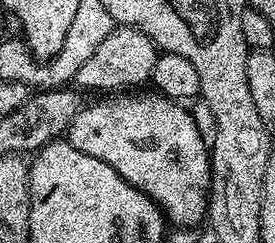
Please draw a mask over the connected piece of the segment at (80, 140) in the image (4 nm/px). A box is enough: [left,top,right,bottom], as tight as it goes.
[66,91,212,225]

